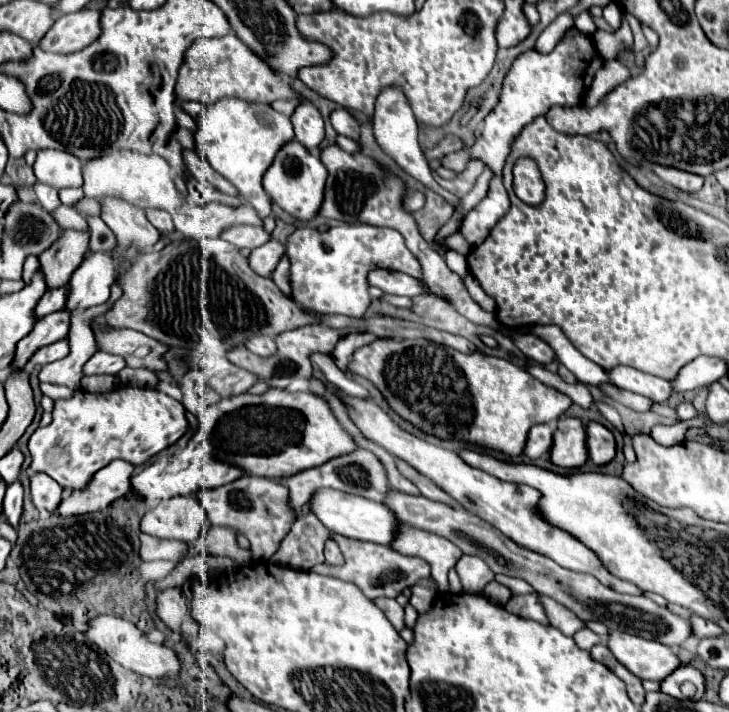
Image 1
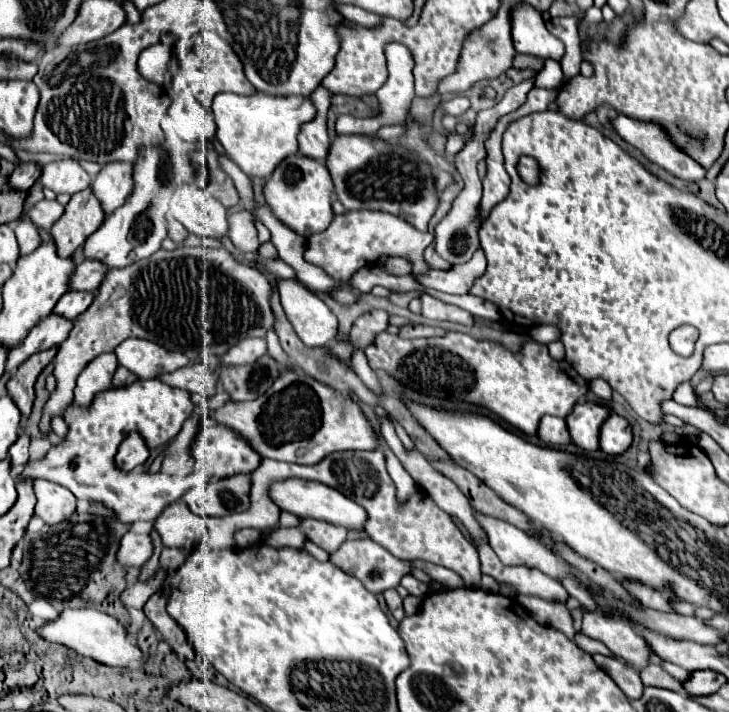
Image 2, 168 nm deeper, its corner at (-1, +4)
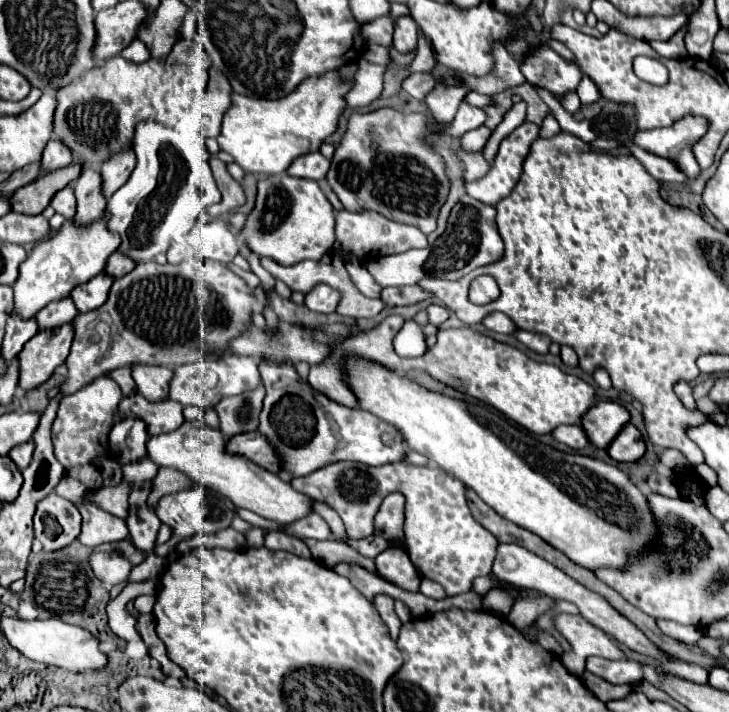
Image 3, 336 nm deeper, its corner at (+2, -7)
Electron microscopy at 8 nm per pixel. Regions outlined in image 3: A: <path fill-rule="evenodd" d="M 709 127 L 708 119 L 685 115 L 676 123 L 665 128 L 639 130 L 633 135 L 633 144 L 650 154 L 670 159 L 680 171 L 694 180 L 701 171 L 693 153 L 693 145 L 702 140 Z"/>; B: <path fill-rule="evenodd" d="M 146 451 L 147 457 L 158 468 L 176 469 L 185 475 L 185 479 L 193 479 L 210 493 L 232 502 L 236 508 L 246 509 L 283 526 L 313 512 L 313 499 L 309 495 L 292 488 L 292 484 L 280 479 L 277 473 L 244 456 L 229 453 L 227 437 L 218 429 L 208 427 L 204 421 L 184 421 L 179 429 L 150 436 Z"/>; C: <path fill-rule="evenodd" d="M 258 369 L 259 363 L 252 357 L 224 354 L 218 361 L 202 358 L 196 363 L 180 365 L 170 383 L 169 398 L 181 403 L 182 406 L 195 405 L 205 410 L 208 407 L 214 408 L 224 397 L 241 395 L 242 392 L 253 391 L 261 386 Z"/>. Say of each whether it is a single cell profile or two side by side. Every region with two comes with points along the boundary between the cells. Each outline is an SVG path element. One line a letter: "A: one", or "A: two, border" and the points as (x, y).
A: one
B: one
C: one

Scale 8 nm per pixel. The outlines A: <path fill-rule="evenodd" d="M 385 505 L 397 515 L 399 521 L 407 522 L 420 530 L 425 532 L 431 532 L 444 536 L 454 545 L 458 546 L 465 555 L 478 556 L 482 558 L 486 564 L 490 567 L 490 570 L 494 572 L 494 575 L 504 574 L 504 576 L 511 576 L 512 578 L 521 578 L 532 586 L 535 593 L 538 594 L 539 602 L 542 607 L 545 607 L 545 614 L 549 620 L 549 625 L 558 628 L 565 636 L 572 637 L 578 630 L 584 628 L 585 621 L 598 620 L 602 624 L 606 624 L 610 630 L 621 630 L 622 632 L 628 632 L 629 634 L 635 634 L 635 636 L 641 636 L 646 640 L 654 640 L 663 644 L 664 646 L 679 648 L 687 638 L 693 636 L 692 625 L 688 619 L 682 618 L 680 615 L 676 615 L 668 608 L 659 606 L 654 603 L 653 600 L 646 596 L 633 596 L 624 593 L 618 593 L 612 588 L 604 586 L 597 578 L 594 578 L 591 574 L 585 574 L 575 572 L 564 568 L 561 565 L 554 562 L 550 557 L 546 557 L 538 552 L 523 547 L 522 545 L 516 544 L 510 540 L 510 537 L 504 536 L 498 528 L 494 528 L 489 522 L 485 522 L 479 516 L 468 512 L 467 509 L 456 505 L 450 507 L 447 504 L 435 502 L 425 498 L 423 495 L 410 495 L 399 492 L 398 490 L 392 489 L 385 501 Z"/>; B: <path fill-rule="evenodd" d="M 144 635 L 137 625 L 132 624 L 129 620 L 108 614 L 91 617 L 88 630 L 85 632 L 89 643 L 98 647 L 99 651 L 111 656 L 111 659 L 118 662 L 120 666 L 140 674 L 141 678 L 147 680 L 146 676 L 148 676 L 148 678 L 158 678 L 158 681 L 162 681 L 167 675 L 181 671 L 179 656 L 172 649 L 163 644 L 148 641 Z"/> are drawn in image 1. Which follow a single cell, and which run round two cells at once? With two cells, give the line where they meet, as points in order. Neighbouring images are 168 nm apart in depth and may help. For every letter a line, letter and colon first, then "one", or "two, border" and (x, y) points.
A: two, border (538, 594), (544, 594), (555, 599), (584, 621)
B: one

